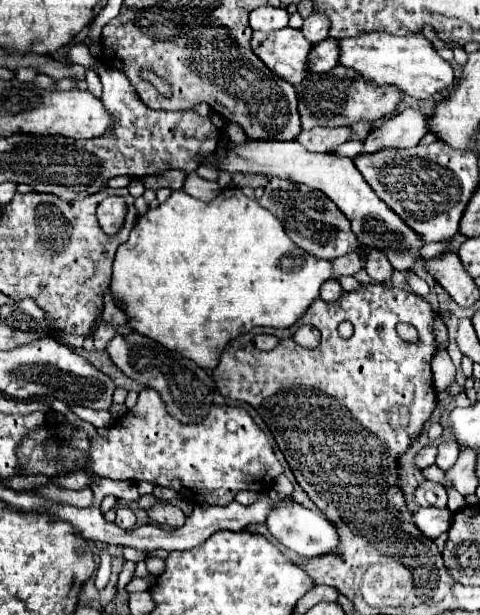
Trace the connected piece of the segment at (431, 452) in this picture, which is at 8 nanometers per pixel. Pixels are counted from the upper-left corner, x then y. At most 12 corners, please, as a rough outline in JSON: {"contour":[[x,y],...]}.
{"contour":[[424,446],[414,456],[416,468],[434,464],[436,446]]}

